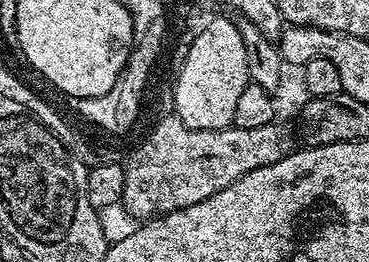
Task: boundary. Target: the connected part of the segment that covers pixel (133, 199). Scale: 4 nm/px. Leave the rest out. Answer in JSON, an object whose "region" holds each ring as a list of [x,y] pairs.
{"region":[[[173,115],[159,129],[149,130],[145,137],[146,142],[124,161],[124,185],[120,202],[133,217],[139,219],[160,217],[163,213],[192,207],[192,203],[204,203],[204,199],[216,195],[216,191],[232,187],[232,183],[248,175],[248,171],[256,171],[256,167],[268,167],[292,151],[290,129],[281,123],[243,129],[189,129],[178,116]]]}

